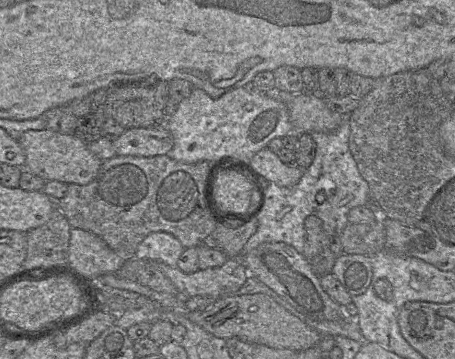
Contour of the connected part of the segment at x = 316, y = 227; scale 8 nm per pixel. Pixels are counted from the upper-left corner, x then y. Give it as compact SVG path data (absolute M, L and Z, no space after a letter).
M309 215L304 221L304 227L303 256L319 277L331 274L337 257L331 251L331 236L324 230L322 220L315 215Z

